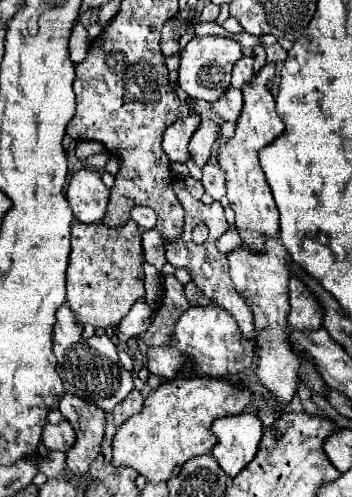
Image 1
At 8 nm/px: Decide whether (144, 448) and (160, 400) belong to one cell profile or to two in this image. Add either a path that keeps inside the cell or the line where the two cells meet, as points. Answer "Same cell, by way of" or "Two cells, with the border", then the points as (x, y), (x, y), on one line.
Same cell, by way of (152, 421)

